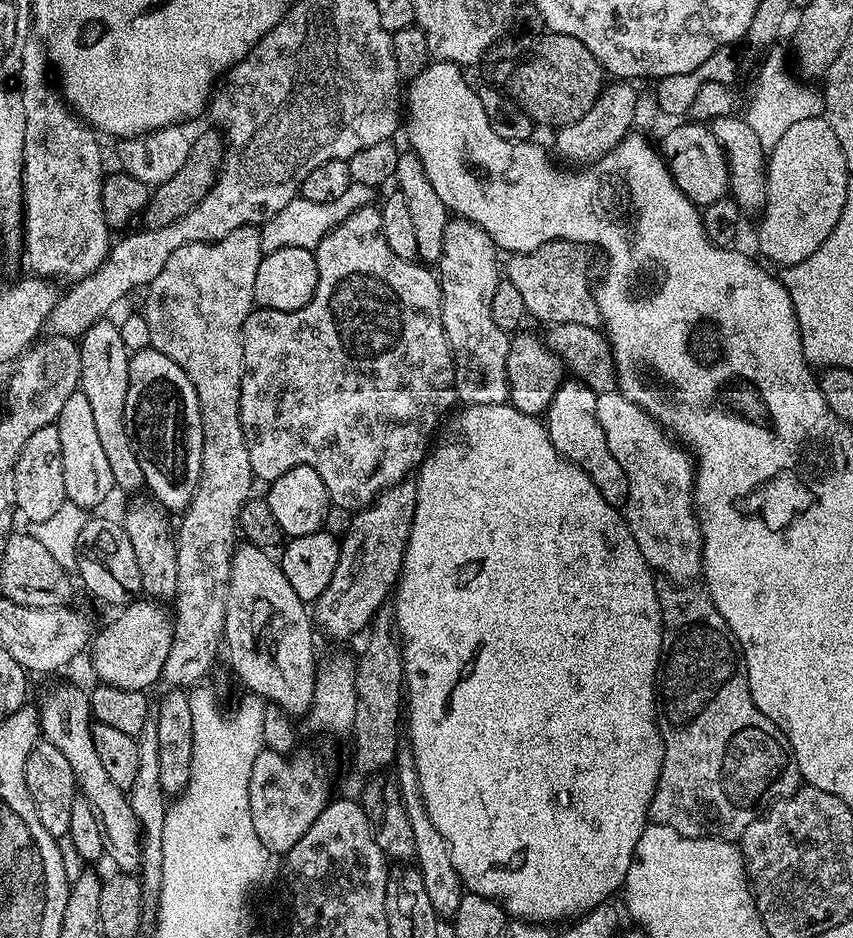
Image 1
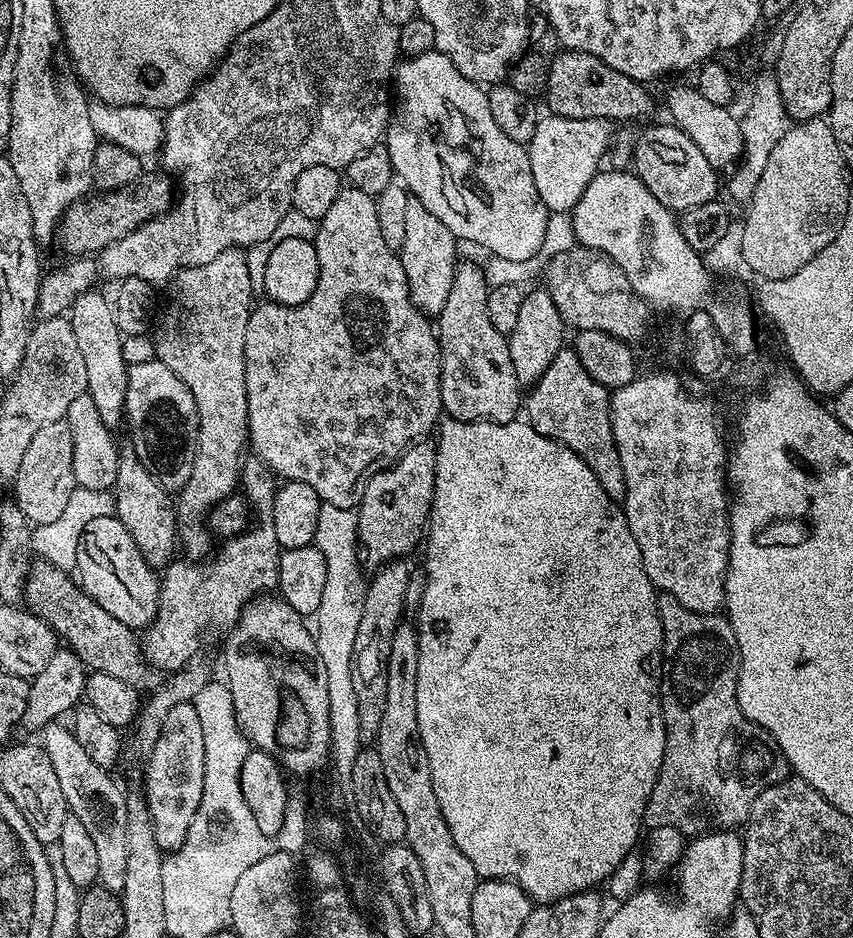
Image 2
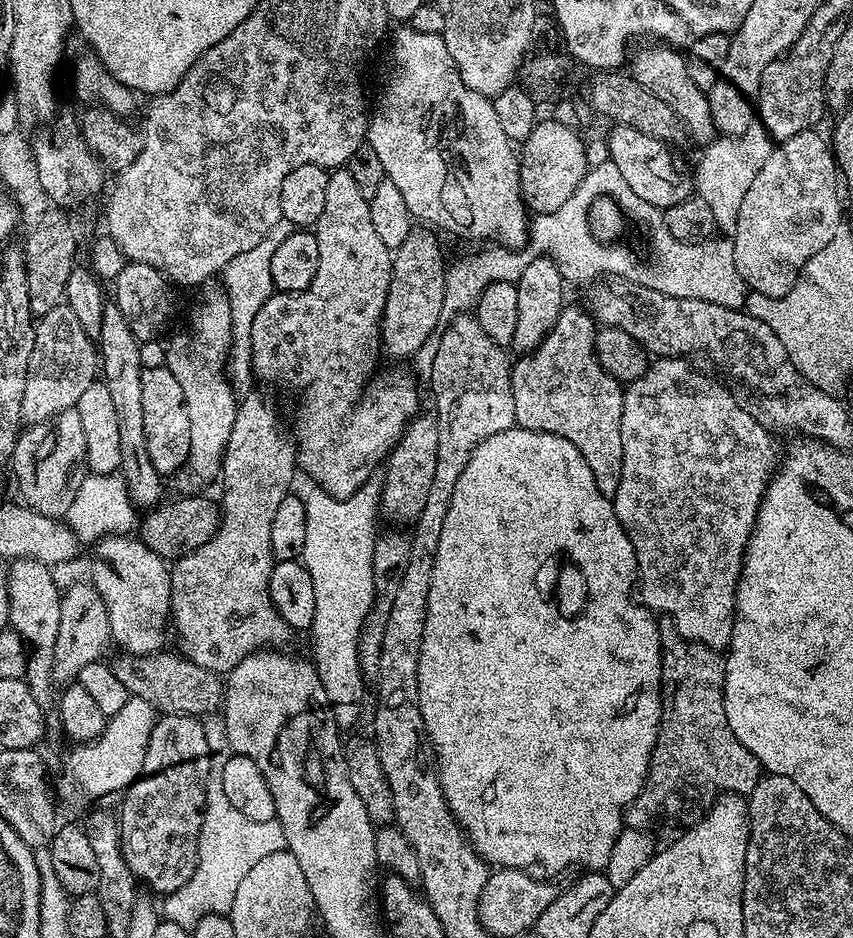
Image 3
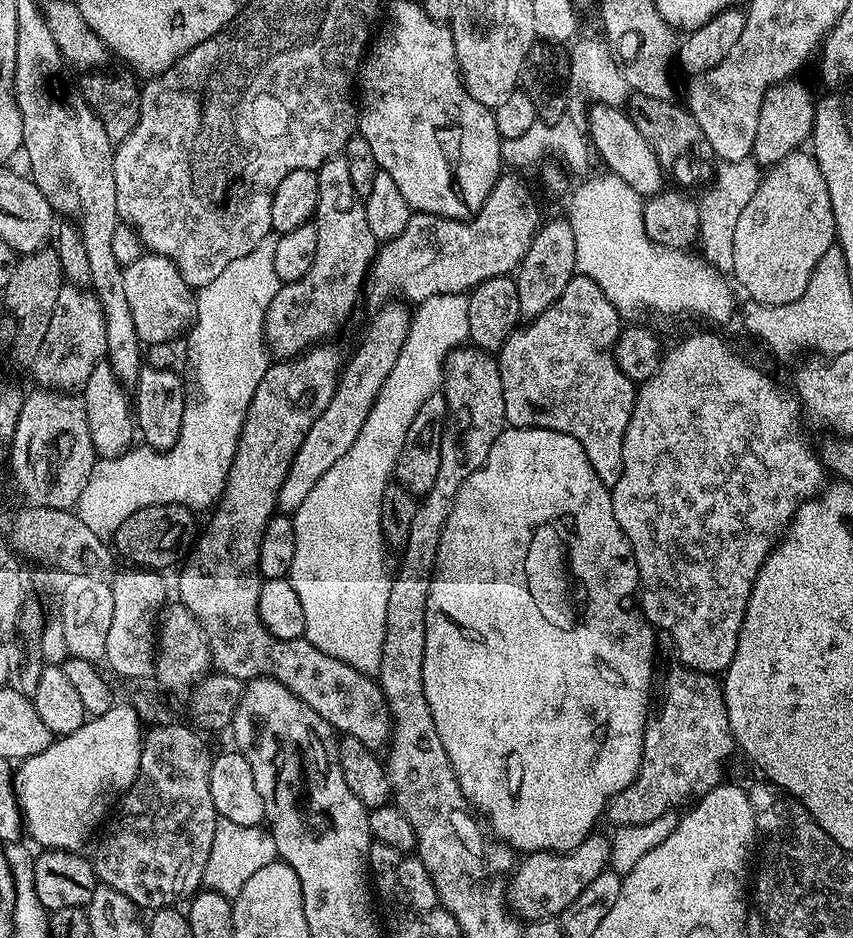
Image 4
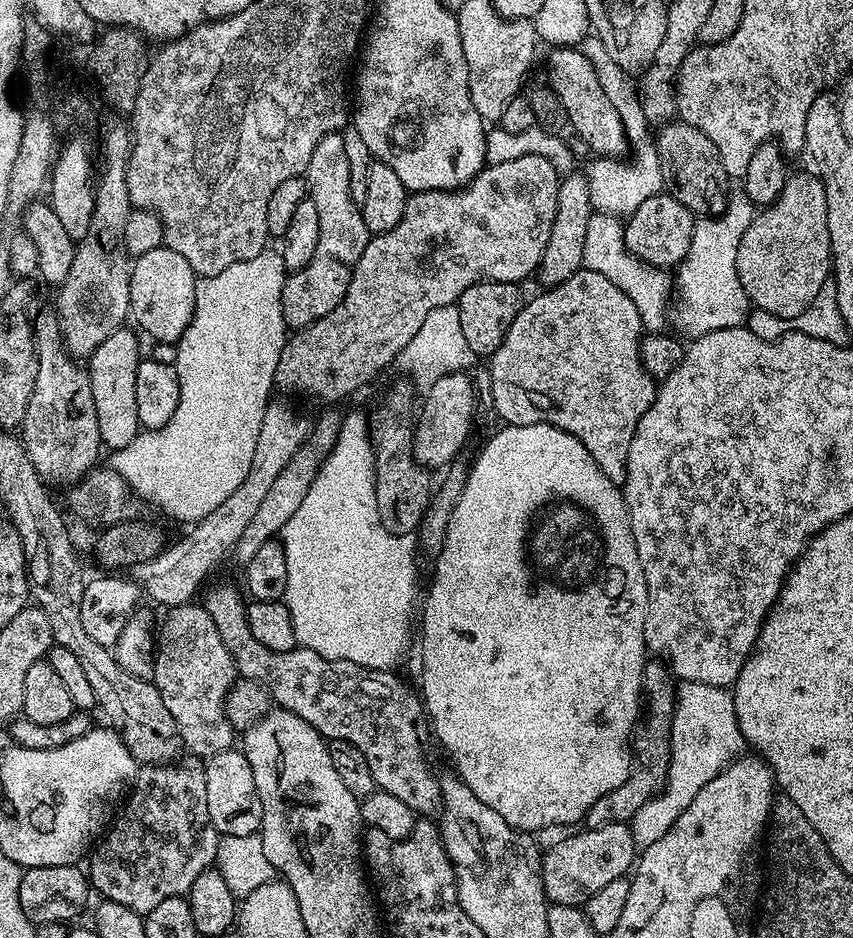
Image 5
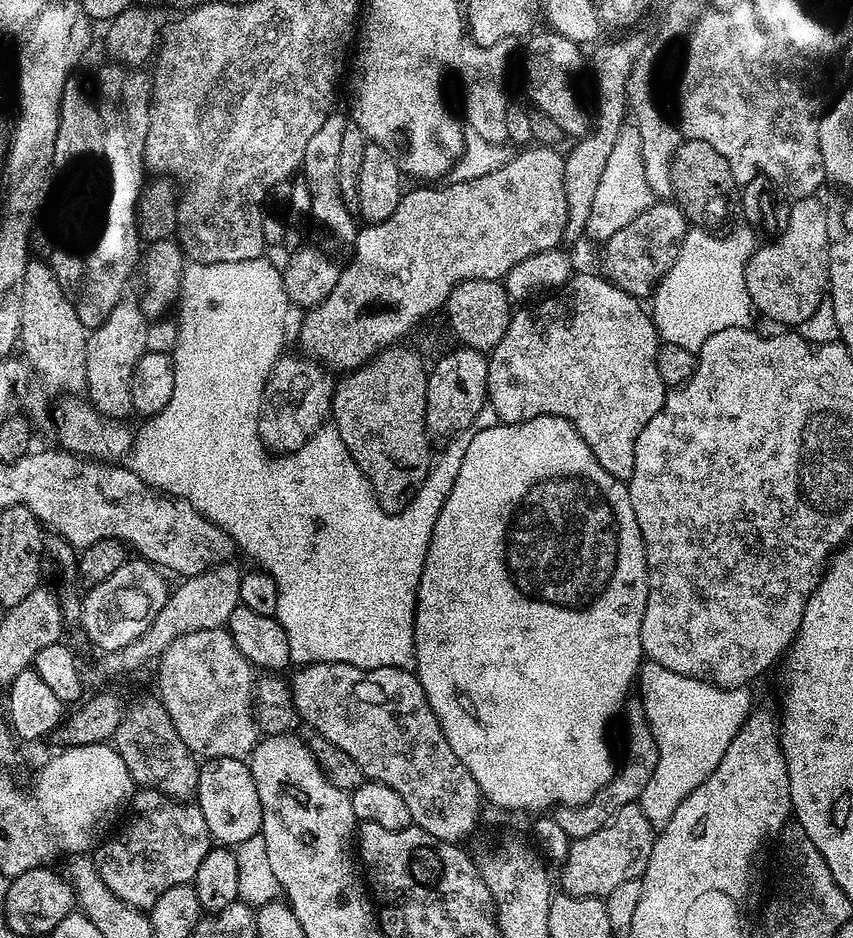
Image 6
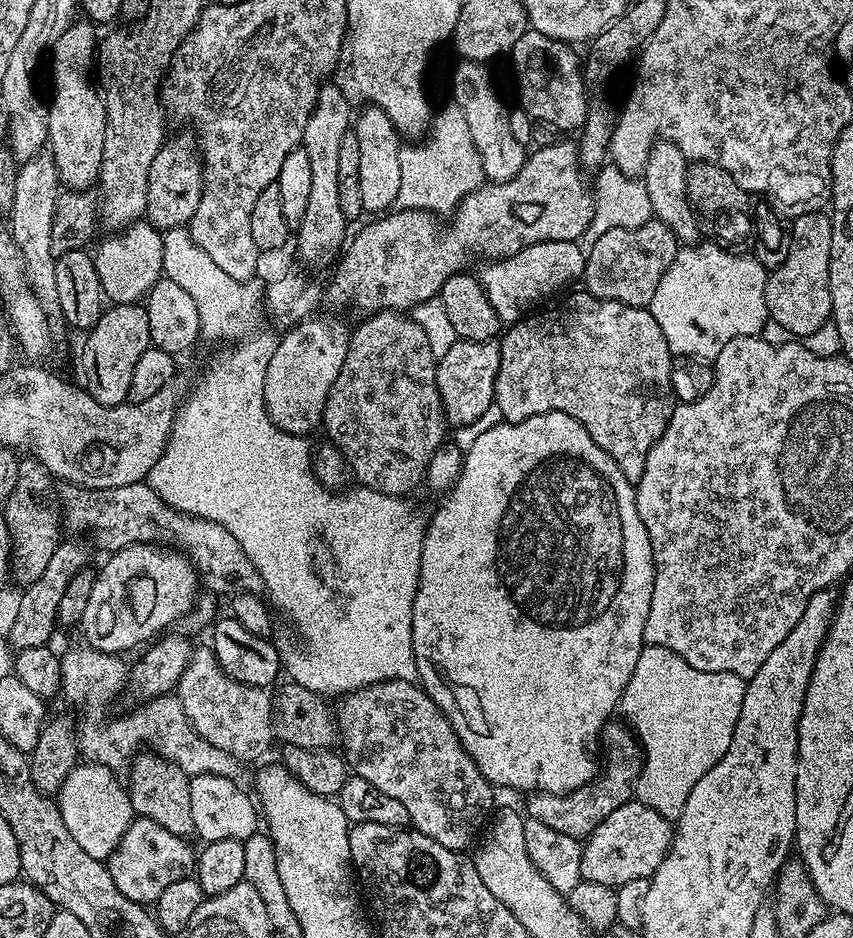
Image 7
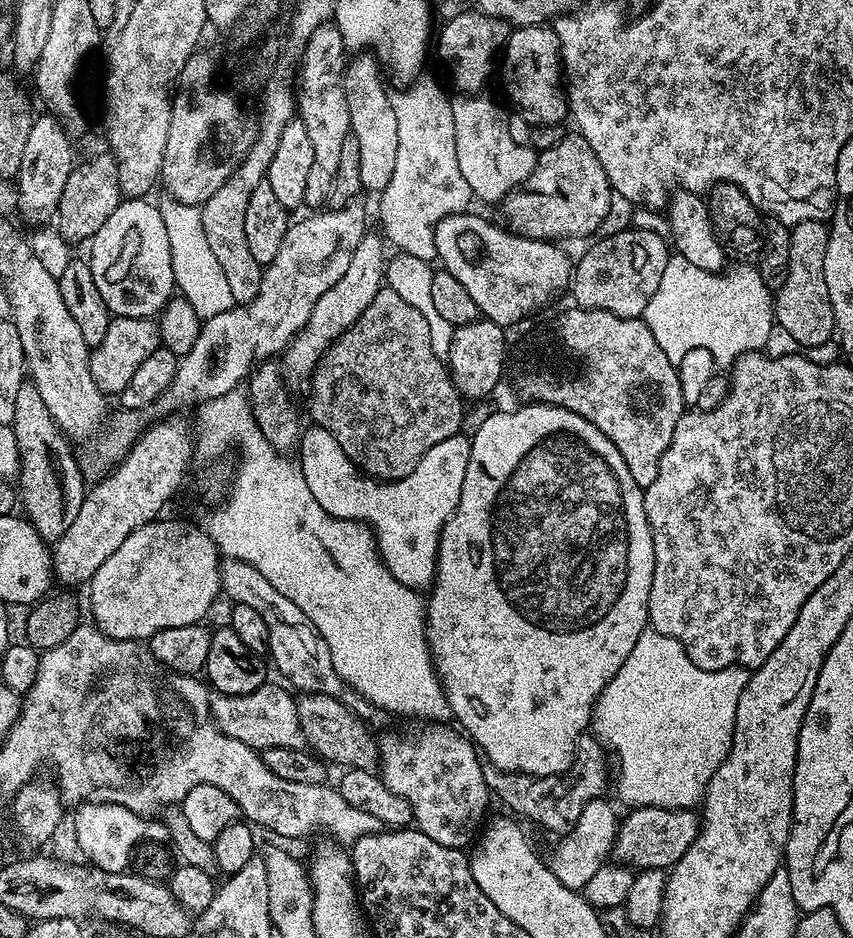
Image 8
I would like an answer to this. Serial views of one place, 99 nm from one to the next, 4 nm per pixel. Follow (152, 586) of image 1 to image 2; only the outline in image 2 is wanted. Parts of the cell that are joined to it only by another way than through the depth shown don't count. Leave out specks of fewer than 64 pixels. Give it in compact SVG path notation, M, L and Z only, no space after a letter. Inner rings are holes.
M131 446L121 447L114 489L114 515L129 530L142 558L157 570L167 569L178 552L178 517L173 497L168 496L171 496L169 489L162 487L158 478L142 466L136 451Z

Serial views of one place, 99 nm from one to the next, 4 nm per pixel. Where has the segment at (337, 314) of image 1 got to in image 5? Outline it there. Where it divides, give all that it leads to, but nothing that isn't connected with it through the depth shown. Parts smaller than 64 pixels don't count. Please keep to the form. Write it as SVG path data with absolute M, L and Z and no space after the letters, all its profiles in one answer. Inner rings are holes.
M327 132L310 154L306 183L310 199L318 209L318 250L302 270L285 279L282 290L282 314L289 329L304 328L310 322L330 314L342 298L362 250L366 250L370 233L360 213L360 206L350 198L350 166L346 163L346 149L342 147L340 132Z

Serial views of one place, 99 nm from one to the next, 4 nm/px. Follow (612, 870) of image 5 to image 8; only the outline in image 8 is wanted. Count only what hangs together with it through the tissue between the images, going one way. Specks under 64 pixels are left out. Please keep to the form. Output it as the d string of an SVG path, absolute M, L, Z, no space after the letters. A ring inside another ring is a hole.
M634 808L629 816L619 821L611 855L621 864L636 870L663 868L670 870L690 850L694 838L700 833L701 817L691 808Z

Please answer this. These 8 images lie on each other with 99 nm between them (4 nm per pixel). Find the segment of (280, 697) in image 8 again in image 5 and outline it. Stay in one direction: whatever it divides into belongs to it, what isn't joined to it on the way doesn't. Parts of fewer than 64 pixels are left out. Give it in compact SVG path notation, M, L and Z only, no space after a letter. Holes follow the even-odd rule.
M193 602L177 608L167 609L164 621L159 621L156 637L156 661L152 680L158 694L162 694L162 702L166 702L166 710L174 717L180 731L181 745L195 757L207 758L233 747L234 729L224 709L226 694L238 679L236 663L226 650L226 642L222 642L222 634L218 634L218 626L214 626L214 618L210 618L203 606Z

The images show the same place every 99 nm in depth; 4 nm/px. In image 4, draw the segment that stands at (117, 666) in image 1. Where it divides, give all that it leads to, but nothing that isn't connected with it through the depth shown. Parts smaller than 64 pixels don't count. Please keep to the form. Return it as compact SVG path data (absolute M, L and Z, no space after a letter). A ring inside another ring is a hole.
M321 342L299 356L280 358L269 363L266 374L262 374L262 382L258 382L258 390L254 390L254 398L250 402L250 410L242 426L238 450L234 454L234 462L224 482L224 492L220 496L218 507L211 513L212 525L204 537L199 537L186 563L179 569L181 572L178 600L186 606L186 610L190 610L190 614L194 614L194 618L198 618L208 639L212 668L215 671L225 672L245 682L261 678L276 680L289 688L295 696L302 698L302 702L314 709L337 733L353 736L367 748L380 750L389 743L392 715L379 683L373 677L354 670L354 666L346 666L346 662L338 662L338 658L322 654L322 650L315 648L308 640L274 638L274 634L270 634L270 630L264 628L262 618L258 614L258 594L262 583L258 566L260 539L272 517L277 515L276 499L290 470L290 462L298 446L302 446L302 438L306 438L310 426L314 426L322 410L330 406L330 398L334 398L336 382L340 379L341 371L340 352L332 342Z

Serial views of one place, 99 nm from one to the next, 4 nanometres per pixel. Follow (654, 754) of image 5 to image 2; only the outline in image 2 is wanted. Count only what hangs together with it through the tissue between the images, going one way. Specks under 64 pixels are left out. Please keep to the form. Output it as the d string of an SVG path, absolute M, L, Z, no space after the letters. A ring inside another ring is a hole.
M671 598L661 599L658 607L660 610L662 630L664 631L664 651L658 673L658 695L660 698L660 716L664 719L664 729L666 730L666 750L664 751L664 761L660 767L656 785L646 802L643 827L651 830L653 828L661 828L662 826L670 826L688 838L695 838L709 831L711 828L716 830L735 829L737 827L735 824L743 825L747 821L748 812L752 809L754 798L758 798L758 794L764 788L769 788L770 785L778 783L778 781L785 779L789 775L788 760L782 755L775 742L772 741L767 730L765 728L759 728L754 722L746 719L738 706L736 679L738 678L738 670L740 669L740 658L736 650L734 630L728 625L727 619L720 614L691 612L690 610L686 610L678 601Z

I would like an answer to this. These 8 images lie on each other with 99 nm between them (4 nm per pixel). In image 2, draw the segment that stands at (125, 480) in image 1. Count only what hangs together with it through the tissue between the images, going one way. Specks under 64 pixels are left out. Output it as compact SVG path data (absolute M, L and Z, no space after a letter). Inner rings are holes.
M100 290L84 292L74 302L70 319L74 326L74 338L82 358L86 358L86 382L90 398L94 398L94 407L102 417L102 422L113 430L125 423L124 407L126 406L126 382L128 381L129 364L123 360L123 342L116 321L116 310L111 299L108 300Z

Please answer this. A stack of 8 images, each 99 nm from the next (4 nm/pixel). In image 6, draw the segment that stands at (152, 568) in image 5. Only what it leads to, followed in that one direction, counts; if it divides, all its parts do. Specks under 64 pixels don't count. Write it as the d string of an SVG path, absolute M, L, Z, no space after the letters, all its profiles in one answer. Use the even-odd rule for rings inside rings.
M303 354L295 355L280 357L264 387L264 406L260 409L258 430L264 447L273 454L293 452L313 443L315 436L312 435L325 427L332 411L333 373Z

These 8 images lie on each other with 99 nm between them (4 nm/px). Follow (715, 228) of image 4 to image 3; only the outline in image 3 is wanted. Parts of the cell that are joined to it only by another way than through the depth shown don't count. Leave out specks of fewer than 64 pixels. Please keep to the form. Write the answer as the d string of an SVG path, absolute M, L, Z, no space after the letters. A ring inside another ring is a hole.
M753 122L740 136L721 135L703 145L701 152L704 153L694 167L694 192L710 205L714 222L721 233L735 233L738 206L742 206L746 190L750 190L758 170L762 170L766 158L770 158L773 147L772 137L759 122Z

